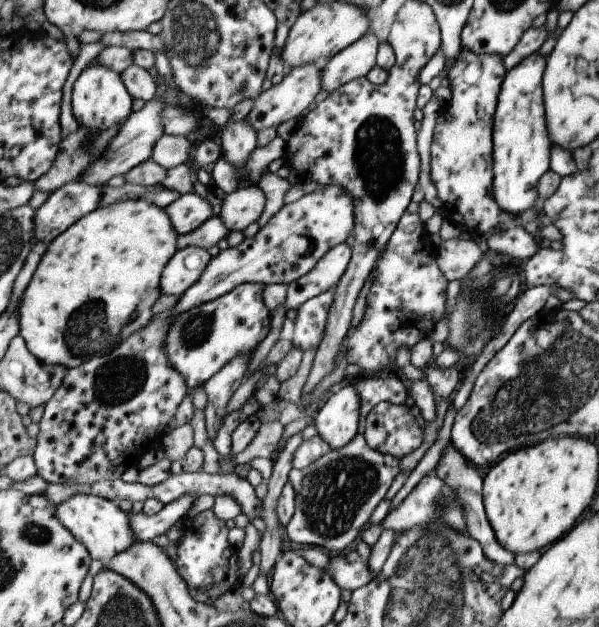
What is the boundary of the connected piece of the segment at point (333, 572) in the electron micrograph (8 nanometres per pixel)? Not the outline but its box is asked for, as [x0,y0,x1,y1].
[323,556,373,590]

